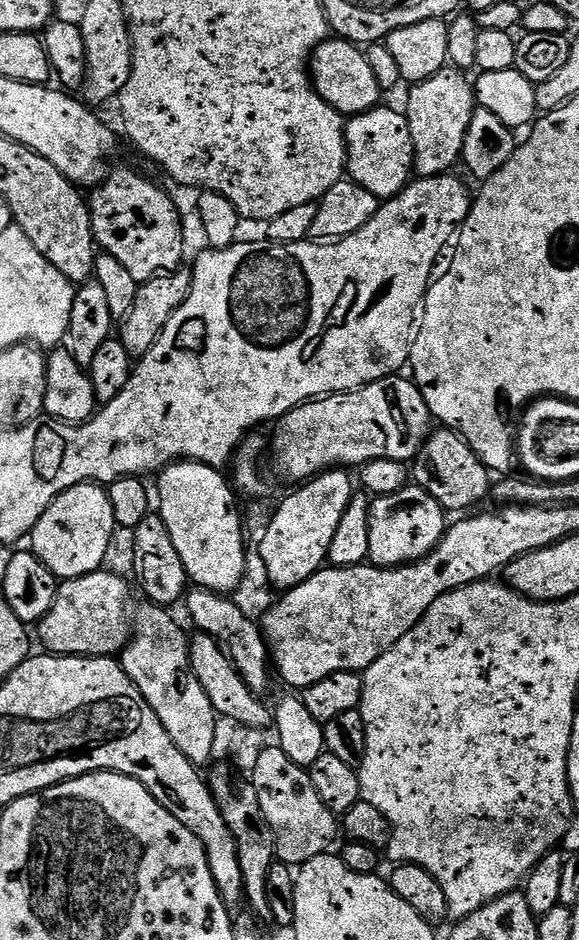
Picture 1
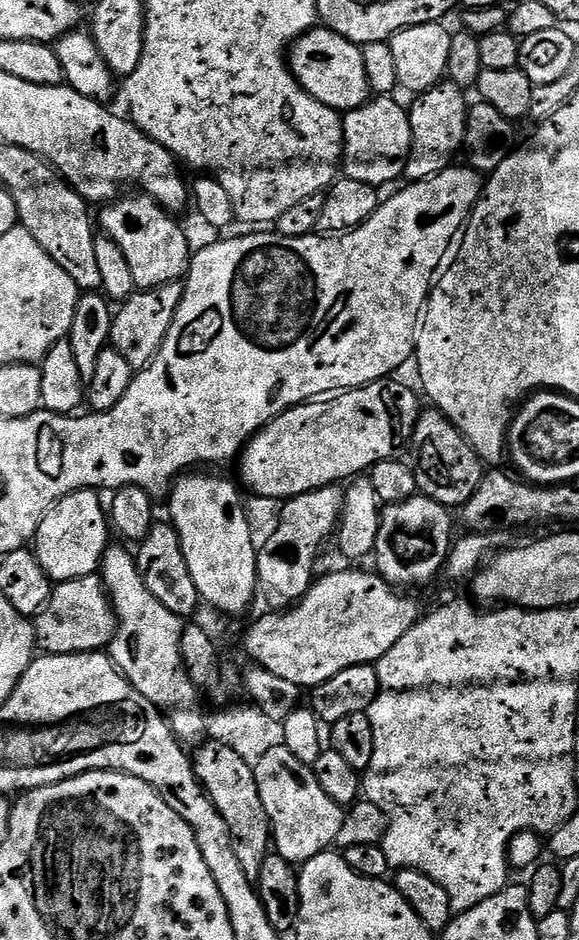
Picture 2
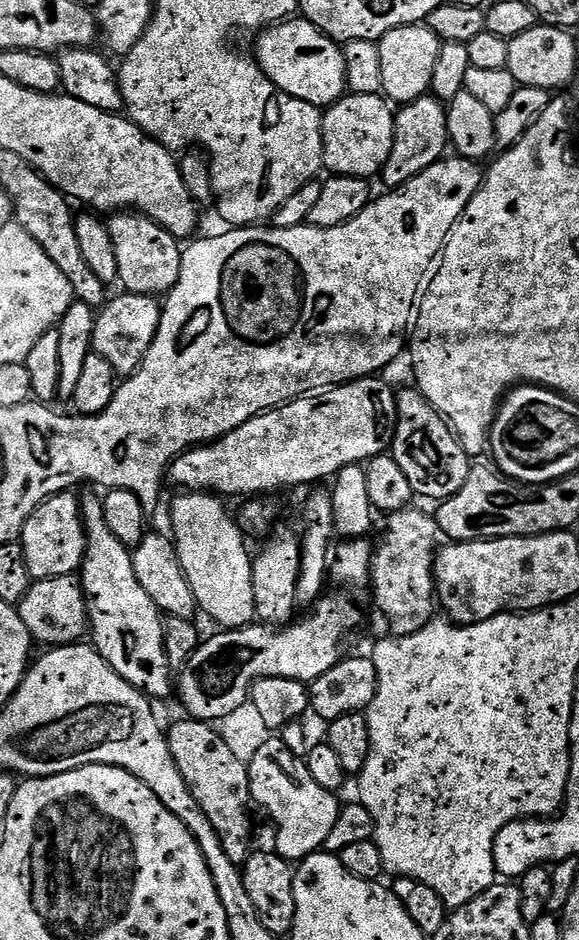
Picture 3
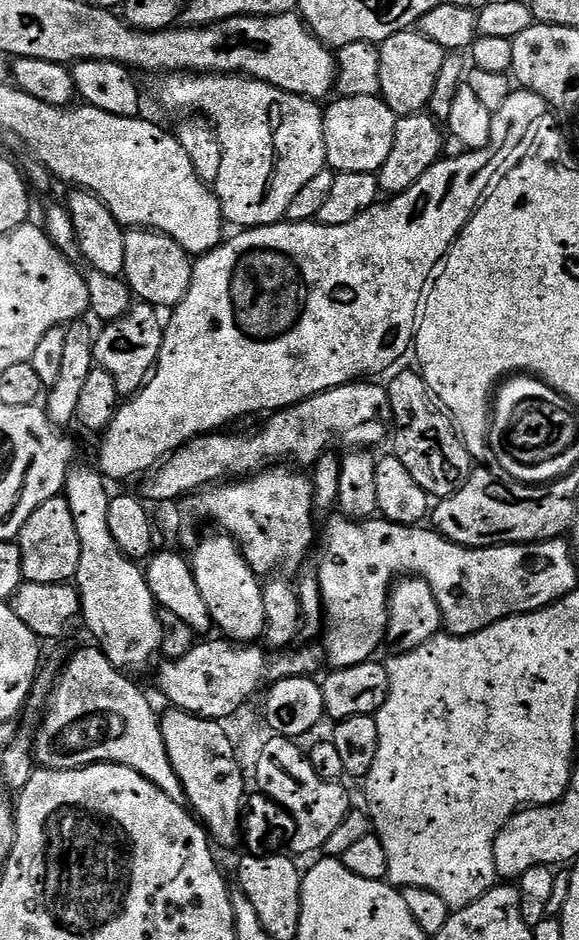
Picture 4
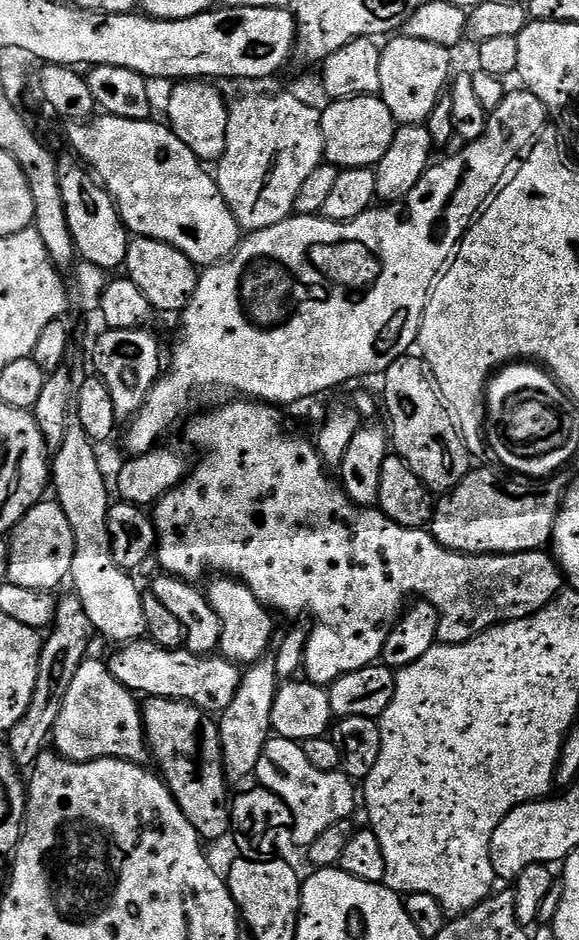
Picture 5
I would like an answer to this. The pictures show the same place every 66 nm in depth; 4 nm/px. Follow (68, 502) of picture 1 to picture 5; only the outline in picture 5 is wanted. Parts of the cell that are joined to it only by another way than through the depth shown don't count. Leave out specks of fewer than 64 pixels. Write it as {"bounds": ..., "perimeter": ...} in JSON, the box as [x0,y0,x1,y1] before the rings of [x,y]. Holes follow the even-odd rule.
{"bounds":[7,504,74,592],"perimeter":[[[36,504],[12,529],[8,540],[7,583],[26,586],[26,590],[52,592],[71,577],[73,562],[74,530],[70,530],[70,522],[66,522],[66,514],[59,504]]]}

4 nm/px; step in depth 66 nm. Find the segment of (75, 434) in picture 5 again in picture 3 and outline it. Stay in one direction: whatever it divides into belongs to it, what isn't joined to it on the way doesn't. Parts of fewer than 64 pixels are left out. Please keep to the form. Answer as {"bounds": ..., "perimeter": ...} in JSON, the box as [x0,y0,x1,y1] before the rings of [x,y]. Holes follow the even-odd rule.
{"bounds":[82,500,174,698],"perimeter":[[[84,500],[82,504],[84,527],[88,534],[88,554],[82,565],[82,587],[90,601],[90,614],[92,617],[92,628],[94,636],[94,647],[126,682],[140,689],[145,696],[157,698],[156,696],[173,695],[174,676],[172,672],[174,665],[168,661],[168,637],[166,635],[166,620],[160,611],[160,607],[152,601],[150,594],[146,594],[146,586],[138,582],[138,574],[134,570],[132,552],[129,545],[122,543],[110,530],[107,518],[104,517],[104,501]]]}

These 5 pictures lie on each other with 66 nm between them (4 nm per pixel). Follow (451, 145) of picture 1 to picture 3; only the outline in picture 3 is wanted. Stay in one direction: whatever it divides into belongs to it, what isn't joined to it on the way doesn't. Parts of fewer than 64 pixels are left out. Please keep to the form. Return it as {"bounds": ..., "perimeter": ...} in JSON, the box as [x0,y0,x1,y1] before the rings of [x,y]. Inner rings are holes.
{"bounds":[382,94,449,186],"perimeter":[[[429,94],[405,104],[396,113],[396,142],[388,164],[384,167],[382,180],[392,184],[388,186],[403,186],[445,159],[447,152],[444,151],[449,151],[449,148],[448,109],[445,101]]]}

